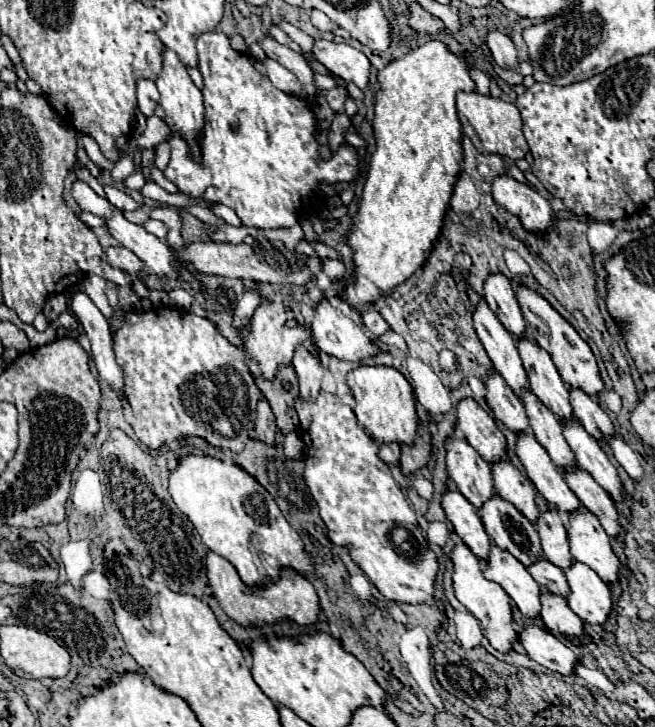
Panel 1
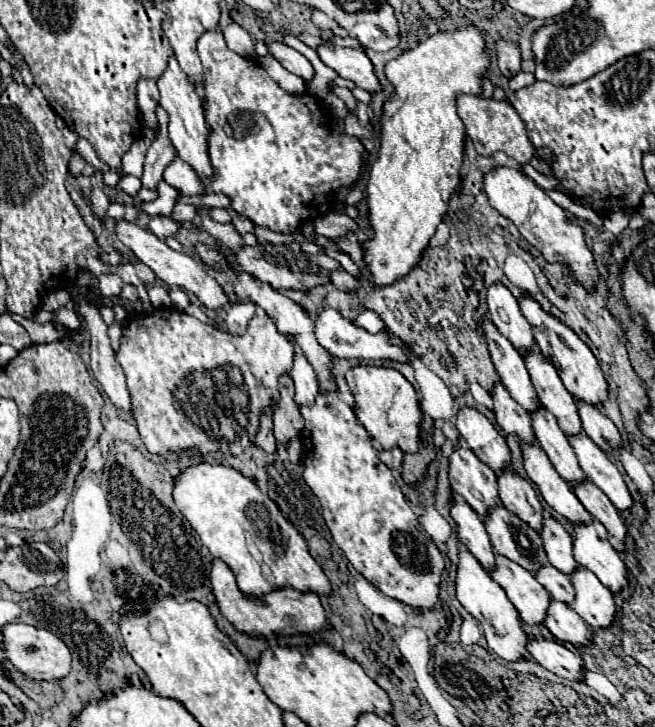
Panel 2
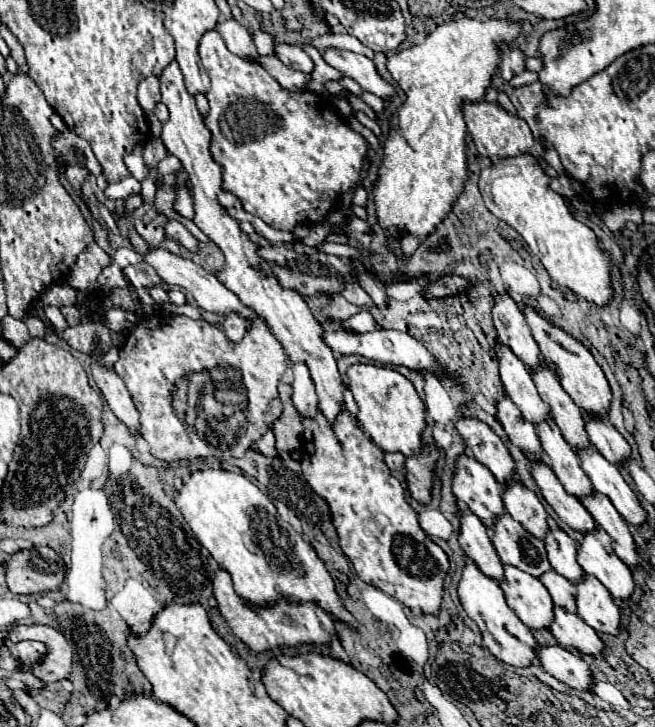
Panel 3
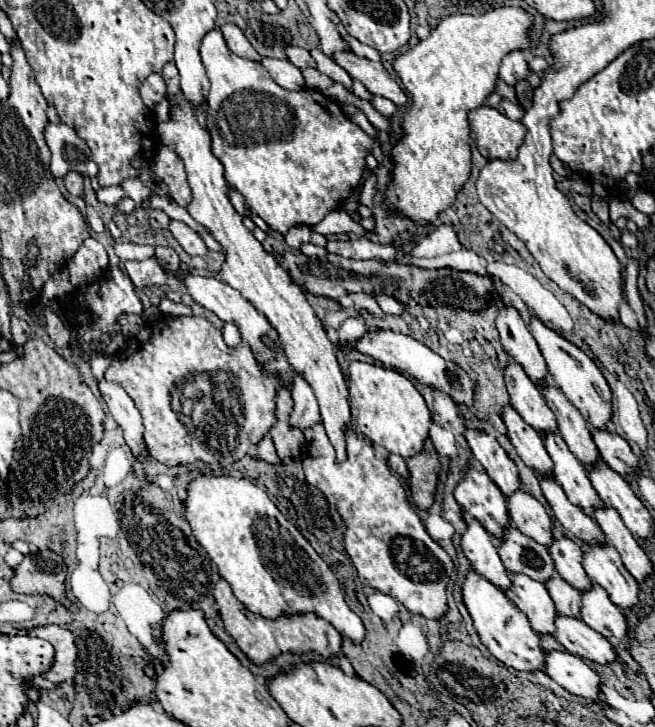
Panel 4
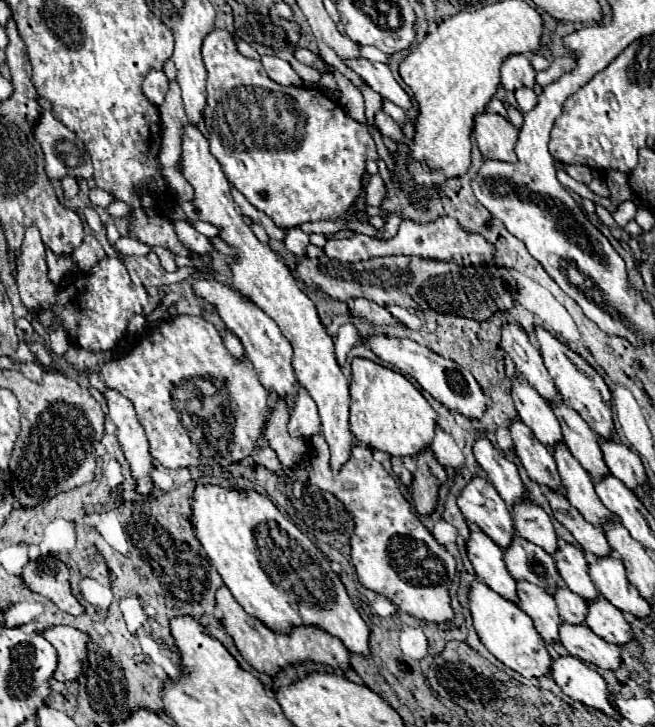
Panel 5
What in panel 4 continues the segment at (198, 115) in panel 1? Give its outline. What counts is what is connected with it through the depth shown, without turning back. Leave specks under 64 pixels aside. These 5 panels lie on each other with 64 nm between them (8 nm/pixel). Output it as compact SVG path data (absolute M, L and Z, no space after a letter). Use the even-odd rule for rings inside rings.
M174 62L164 66L162 78L166 82L166 98L172 104L172 116L170 120L157 124L159 139L163 145L170 146L184 162L188 184L194 194L194 200L188 206L188 214L216 238L226 254L226 262L212 276L238 290L262 316L266 316L266 320L278 332L280 346L290 366L296 372L302 372L316 392L324 428L336 448L336 458L342 462L346 460L346 442L342 428L350 424L350 406L346 380L334 356L334 344L328 340L322 322L316 318L300 286L290 280L288 272L276 262L276 258L262 248L262 244L252 236L250 230L246 230L246 226L242 224L242 216L232 208L228 200L228 186L224 180L224 166L212 154L210 134L198 124L196 112L180 88L180 74Z

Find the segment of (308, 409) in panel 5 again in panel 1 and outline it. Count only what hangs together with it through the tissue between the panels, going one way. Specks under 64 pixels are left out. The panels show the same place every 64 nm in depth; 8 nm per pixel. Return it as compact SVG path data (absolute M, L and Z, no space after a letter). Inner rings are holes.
M300 344L294 352L292 366L294 366L298 382L300 382L300 396L304 400L316 400L316 396L320 392L322 376L326 372L322 362L306 346Z

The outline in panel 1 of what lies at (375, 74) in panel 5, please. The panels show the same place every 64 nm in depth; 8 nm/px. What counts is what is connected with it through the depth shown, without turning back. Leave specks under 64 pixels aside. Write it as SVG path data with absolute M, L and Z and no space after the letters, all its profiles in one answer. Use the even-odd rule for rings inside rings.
M318 38L314 40L312 52L314 52L314 58L322 62L336 76L354 82L358 88L364 88L368 84L370 62L360 50L348 44L336 44L336 42Z

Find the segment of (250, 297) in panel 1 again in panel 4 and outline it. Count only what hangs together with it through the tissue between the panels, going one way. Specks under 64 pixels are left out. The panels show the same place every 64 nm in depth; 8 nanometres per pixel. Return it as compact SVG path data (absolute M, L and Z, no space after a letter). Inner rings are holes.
M226 322L224 328L222 328L222 332L224 332L224 342L226 342L228 346L238 346L238 344L242 342L242 336L240 336L240 330L236 328L236 324Z

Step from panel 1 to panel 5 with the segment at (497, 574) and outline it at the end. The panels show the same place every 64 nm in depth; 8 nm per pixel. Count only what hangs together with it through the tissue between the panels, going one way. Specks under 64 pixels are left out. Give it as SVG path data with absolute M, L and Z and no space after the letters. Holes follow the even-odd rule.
M518 580L518 608L524 610L532 622L538 634L544 638L544 642L556 642L558 640L558 626L560 626L560 616L558 608L554 604L554 598L540 586L528 582L528 580Z

